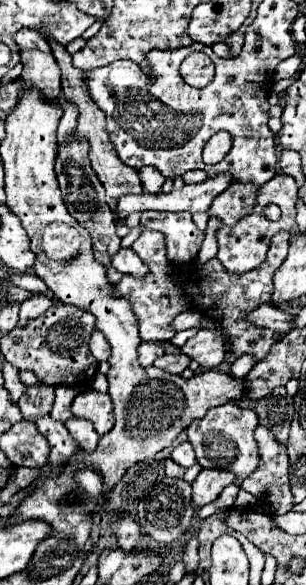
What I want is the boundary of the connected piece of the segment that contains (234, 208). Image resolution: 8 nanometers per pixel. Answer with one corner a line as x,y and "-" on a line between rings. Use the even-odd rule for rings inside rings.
234,183
230,191
224,191
212,203
208,215
216,215
224,225
232,227
238,219
252,213
258,189
260,187
254,183

